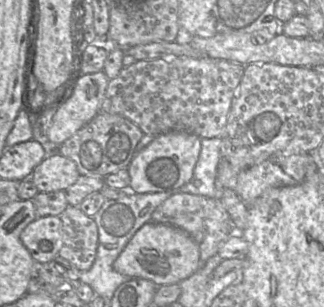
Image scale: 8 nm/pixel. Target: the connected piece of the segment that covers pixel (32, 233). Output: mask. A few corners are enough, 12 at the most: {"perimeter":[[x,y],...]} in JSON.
{"perimeter":[[59,216],[38,217],[20,240],[36,262],[58,256]]}

